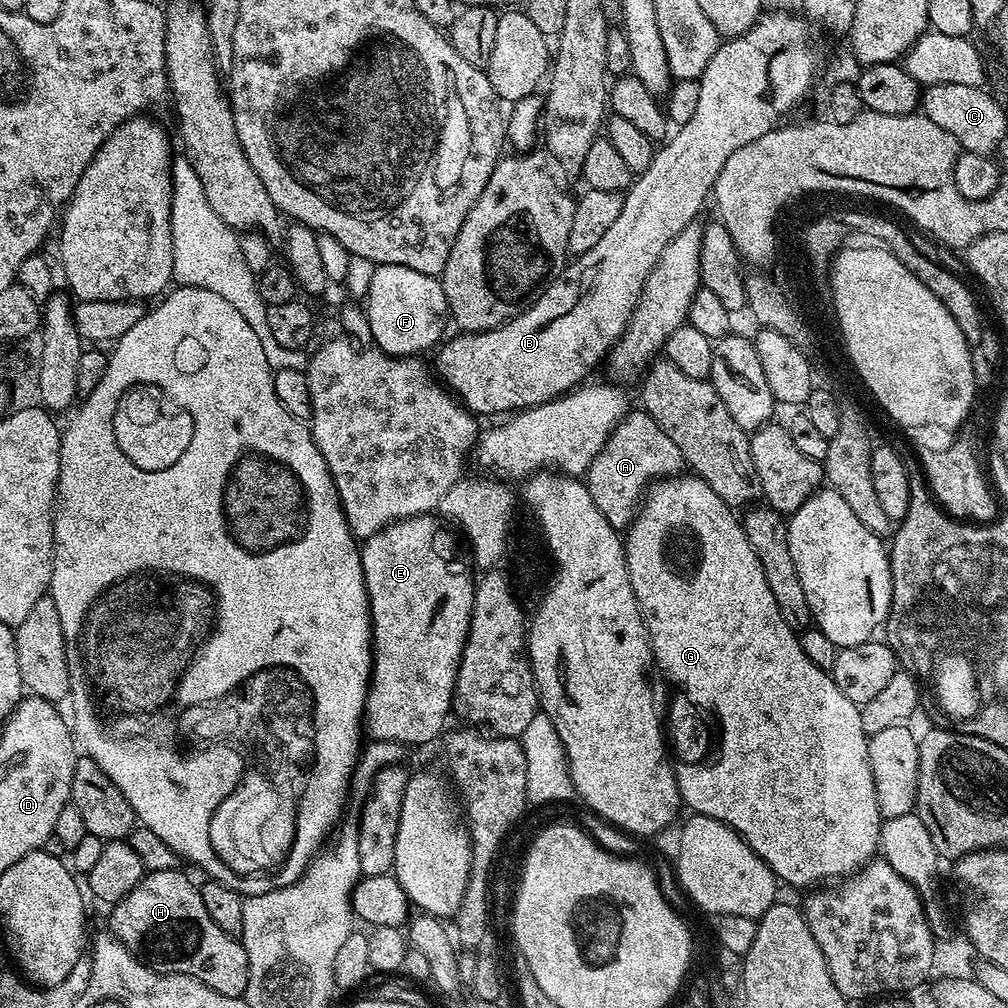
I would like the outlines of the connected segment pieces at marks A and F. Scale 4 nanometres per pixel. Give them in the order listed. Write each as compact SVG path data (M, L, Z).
M647 410L639 411L629 411L620 421L586 473L586 483L590 498L594 498L594 506L598 506L598 510L602 510L602 518L606 518L606 522L618 530L627 529L635 520L642 497L655 481L679 476L686 468L682 450L674 446L666 430L654 422Z
M397 263L377 265L374 275L370 278L370 290L364 297L365 316L370 322L372 341L375 347L388 356L418 356L430 349L442 336L444 324L448 322L448 303L445 290L439 277L422 274L411 270L408 266L398 266Z

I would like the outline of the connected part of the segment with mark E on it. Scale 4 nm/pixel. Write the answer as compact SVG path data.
M435 515L411 516L405 520L393 520L378 534L360 544L360 561L362 562L362 574L364 585L368 595L368 614L372 618L372 677L368 679L368 697L364 703L363 727L372 740L385 740L386 742L398 742L405 746L411 744L428 744L431 740L439 741L445 731L444 723L452 712L452 697L456 694L456 679L458 678L458 666L462 658L462 650L466 646L466 638L470 630L470 618L474 610L474 594L477 581L472 580L473 561L462 543L461 537L451 532L452 529L443 519Z

